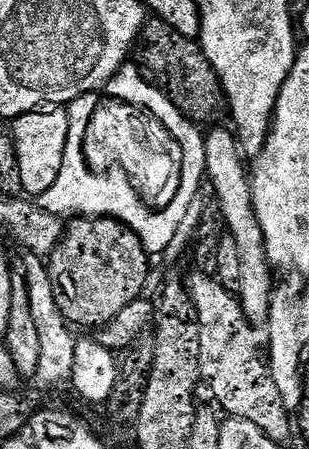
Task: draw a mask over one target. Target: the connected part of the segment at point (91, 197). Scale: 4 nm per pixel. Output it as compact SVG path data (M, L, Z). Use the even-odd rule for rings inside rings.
M182 116L172 117L169 122L169 129L173 136L173 144L185 154L185 180L187 180L187 190L179 192L173 208L169 210L159 210L159 214L165 216L151 216L143 204L147 202L151 206L151 194L145 190L143 182L139 180L137 172L141 172L141 139L139 138L139 170L135 162L135 144L138 138L129 138L129 132L121 126L123 130L123 146L111 146L111 162L109 162L109 178L95 178L87 174L81 168L69 166L69 170L61 170L53 188L49 192L38 195L37 205L49 213L60 216L82 216L84 218L116 218L118 222L123 222L141 240L141 244L147 249L148 255L160 256L172 243L173 236L177 233L182 220L185 218L189 206L195 197L200 193L199 185L204 185L207 165L205 164L205 148L203 140L204 131L189 118Z

